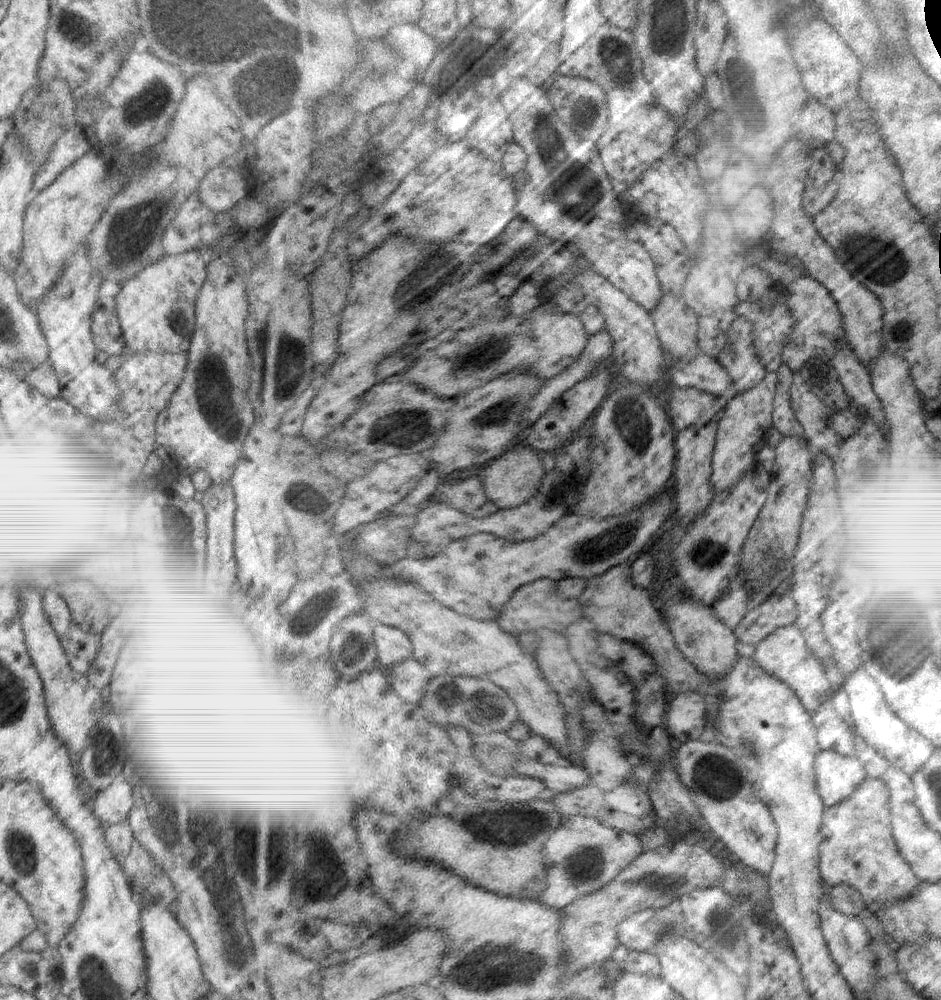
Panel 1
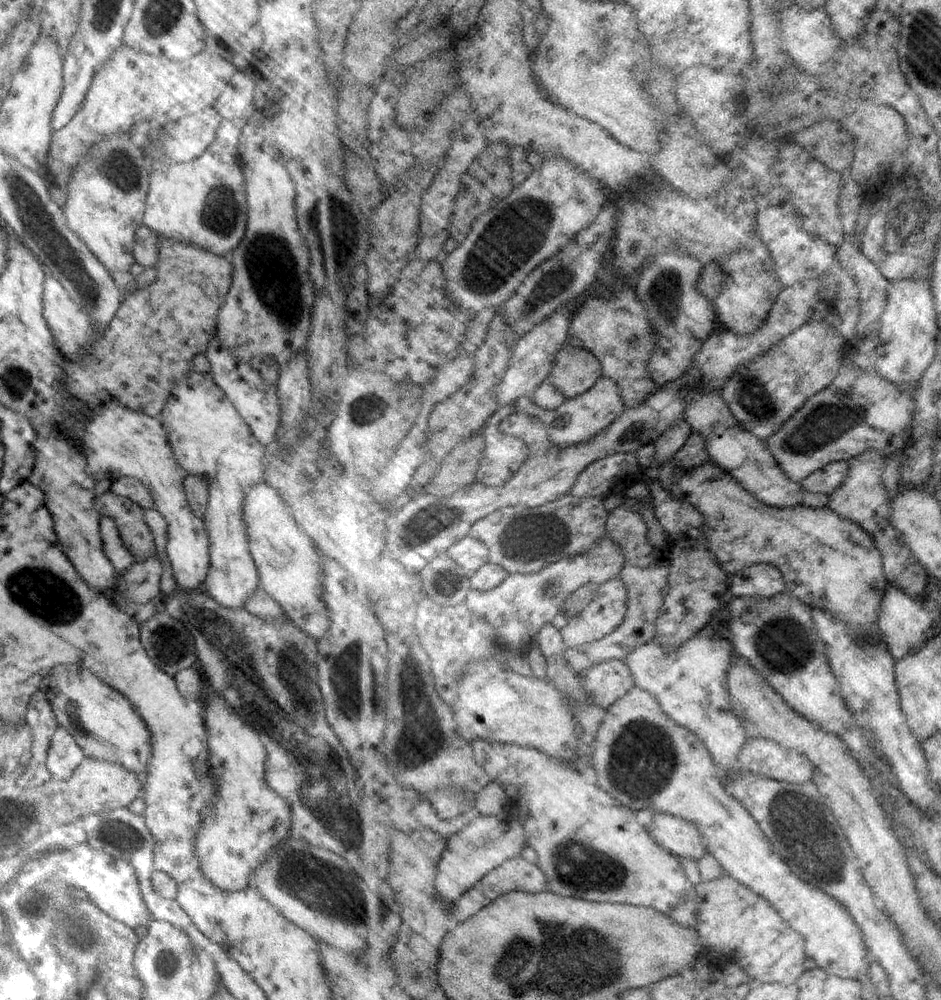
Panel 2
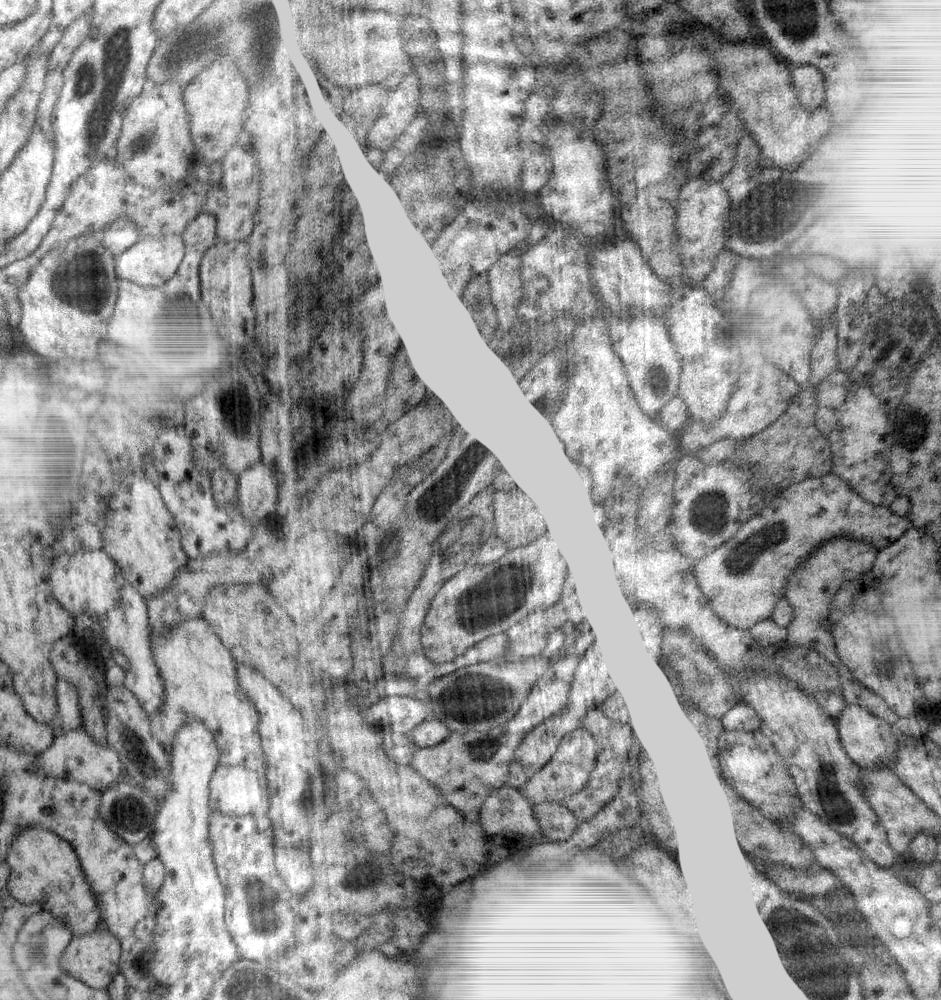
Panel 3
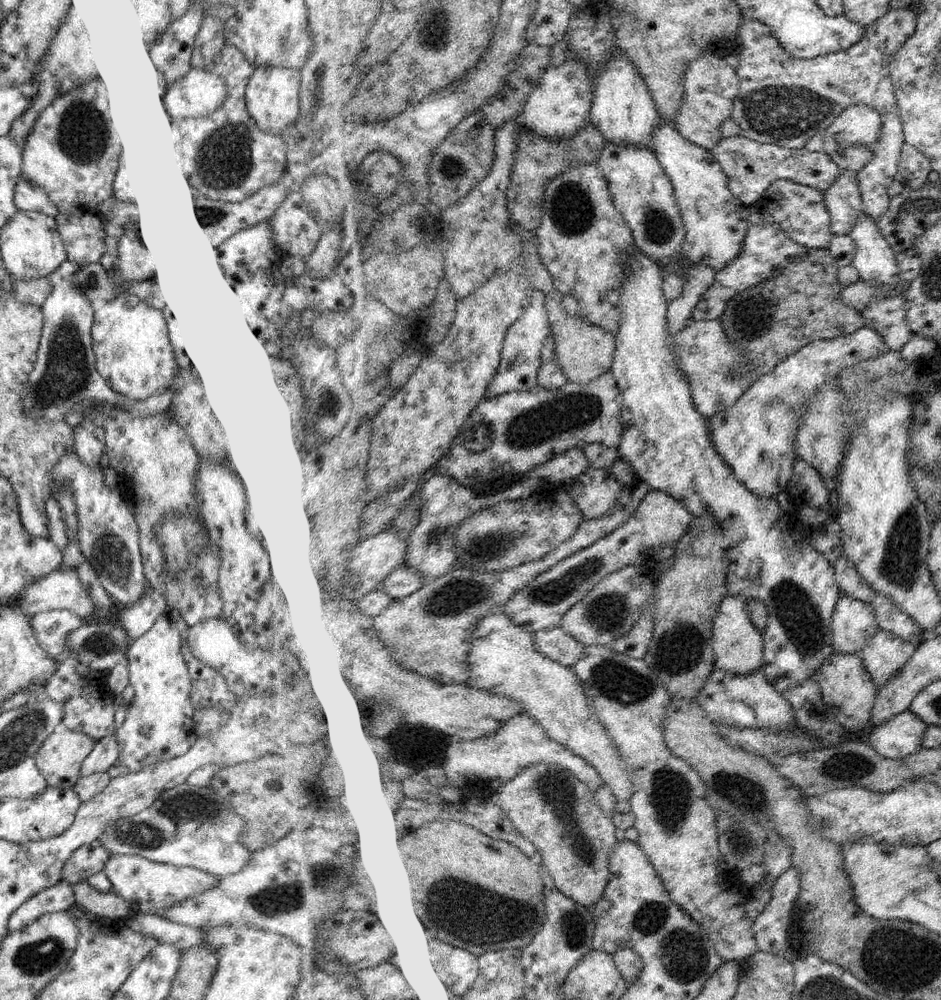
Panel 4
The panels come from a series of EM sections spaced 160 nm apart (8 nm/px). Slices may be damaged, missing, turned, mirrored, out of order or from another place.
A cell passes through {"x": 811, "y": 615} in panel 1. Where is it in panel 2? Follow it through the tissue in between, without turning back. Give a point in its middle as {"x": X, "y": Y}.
{"x": 908, "y": 340}

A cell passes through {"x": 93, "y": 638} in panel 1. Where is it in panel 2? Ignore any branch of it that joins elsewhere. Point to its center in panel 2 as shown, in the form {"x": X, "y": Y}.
{"x": 113, "y": 546}

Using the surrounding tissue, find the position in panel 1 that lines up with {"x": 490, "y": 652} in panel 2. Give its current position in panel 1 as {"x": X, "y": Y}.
{"x": 399, "y": 767}

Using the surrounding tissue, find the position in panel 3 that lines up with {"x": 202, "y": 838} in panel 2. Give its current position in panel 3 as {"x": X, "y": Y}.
{"x": 173, "y": 998}

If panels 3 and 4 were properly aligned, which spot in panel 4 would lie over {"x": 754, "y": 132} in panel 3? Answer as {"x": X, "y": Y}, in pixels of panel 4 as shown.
{"x": 776, "y": 30}

